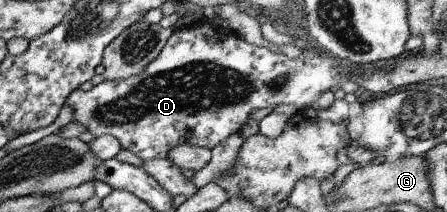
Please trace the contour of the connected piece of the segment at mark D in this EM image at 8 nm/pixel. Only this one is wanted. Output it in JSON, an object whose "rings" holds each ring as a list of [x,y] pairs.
{"rings":[[[202,21],[186,29],[174,30],[160,53],[139,74],[120,81],[104,79],[87,91],[76,88],[64,103],[72,109],[72,121],[80,123],[94,137],[104,134],[115,137],[122,150],[132,152],[143,162],[152,158],[166,158],[167,151],[176,144],[210,149],[231,133],[240,131],[240,126],[252,109],[294,104],[297,109],[304,111],[316,103],[319,93],[326,90],[333,93],[339,88],[335,85],[340,79],[350,80],[350,76],[359,72],[356,66],[319,53],[306,44],[300,44],[302,61],[292,61],[280,52],[272,53],[266,47],[249,44],[224,30],[224,26],[213,21]]]}

